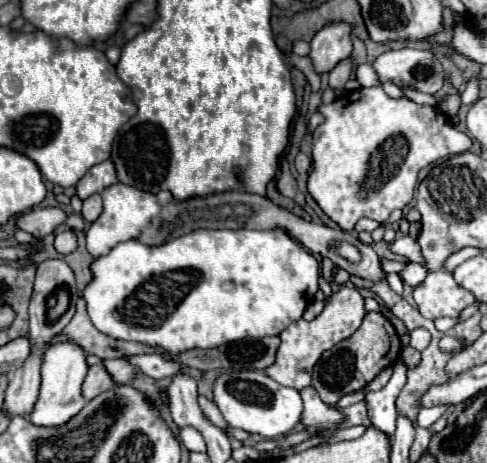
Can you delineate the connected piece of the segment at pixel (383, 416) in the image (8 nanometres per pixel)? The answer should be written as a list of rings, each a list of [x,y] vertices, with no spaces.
[[[396,363],[392,367],[392,377],[380,391],[368,391],[364,401],[368,405],[368,417],[374,427],[382,429],[386,435],[394,435],[396,427],[396,397],[406,383],[406,365]]]

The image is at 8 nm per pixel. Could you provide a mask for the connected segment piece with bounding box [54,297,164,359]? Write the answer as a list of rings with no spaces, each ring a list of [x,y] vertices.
[[[78,299],[78,311],[68,323],[68,327],[54,337],[54,341],[74,341],[78,343],[88,355],[98,355],[100,359],[120,359],[130,355],[144,355],[144,353],[164,353],[160,347],[150,347],[148,343],[130,343],[122,339],[110,339],[110,335],[102,335],[86,315],[86,303]]]

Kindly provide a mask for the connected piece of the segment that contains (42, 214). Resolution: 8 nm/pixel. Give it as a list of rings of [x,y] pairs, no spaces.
[[[44,207],[44,209],[34,209],[18,217],[18,227],[32,233],[34,237],[44,237],[54,233],[64,221],[66,213],[60,207]]]

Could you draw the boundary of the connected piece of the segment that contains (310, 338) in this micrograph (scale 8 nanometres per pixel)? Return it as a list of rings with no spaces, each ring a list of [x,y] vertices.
[[[340,285],[340,289],[326,299],[324,311],[314,321],[304,321],[304,319],[294,321],[290,327],[286,327],[280,333],[280,347],[276,351],[276,361],[264,373],[274,381],[278,381],[280,385],[294,387],[298,391],[308,387],[312,379],[310,371],[320,359],[320,355],[328,351],[332,345],[348,339],[360,327],[364,315],[366,315],[364,299],[358,293],[358,289],[354,285]]]

